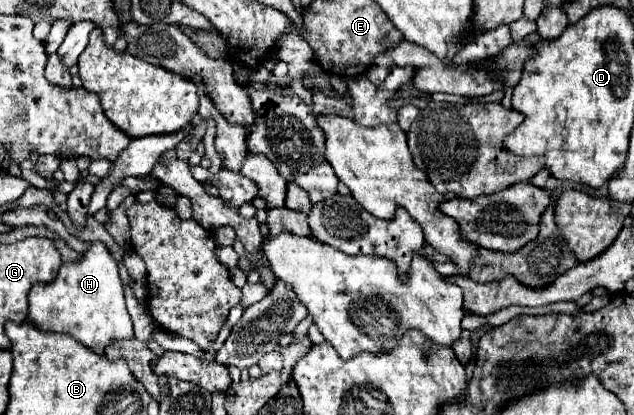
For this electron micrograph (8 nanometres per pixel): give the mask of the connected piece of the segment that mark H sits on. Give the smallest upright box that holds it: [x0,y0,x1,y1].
[29,240,133,354]

